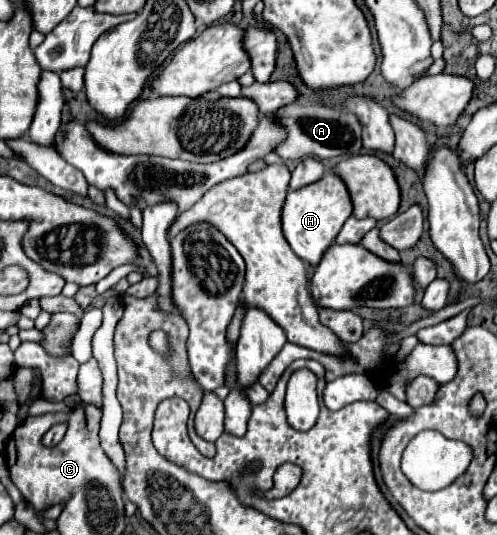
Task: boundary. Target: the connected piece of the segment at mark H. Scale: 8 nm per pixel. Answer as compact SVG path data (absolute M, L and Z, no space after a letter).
M325 174L319 182L309 184L301 190L291 190L287 194L283 214L281 214L283 234L289 246L293 248L293 252L303 262L307 262L309 266L317 266L325 250L333 244L335 236L339 234L343 222L351 216L351 212L353 212L353 206L345 184L337 176Z

